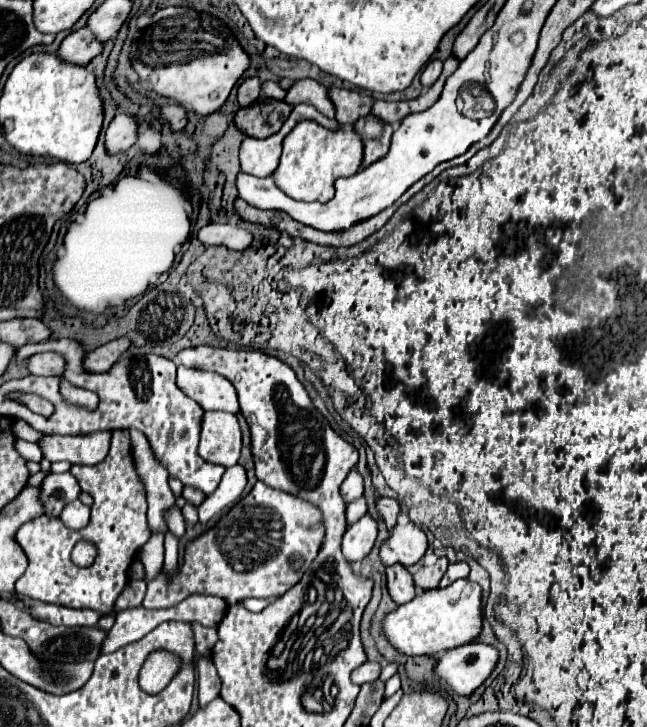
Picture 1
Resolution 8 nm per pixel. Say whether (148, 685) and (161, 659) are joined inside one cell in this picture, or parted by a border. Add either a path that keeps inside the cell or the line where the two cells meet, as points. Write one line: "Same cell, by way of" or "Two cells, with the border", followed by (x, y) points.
Same cell, by way of (152, 672)

